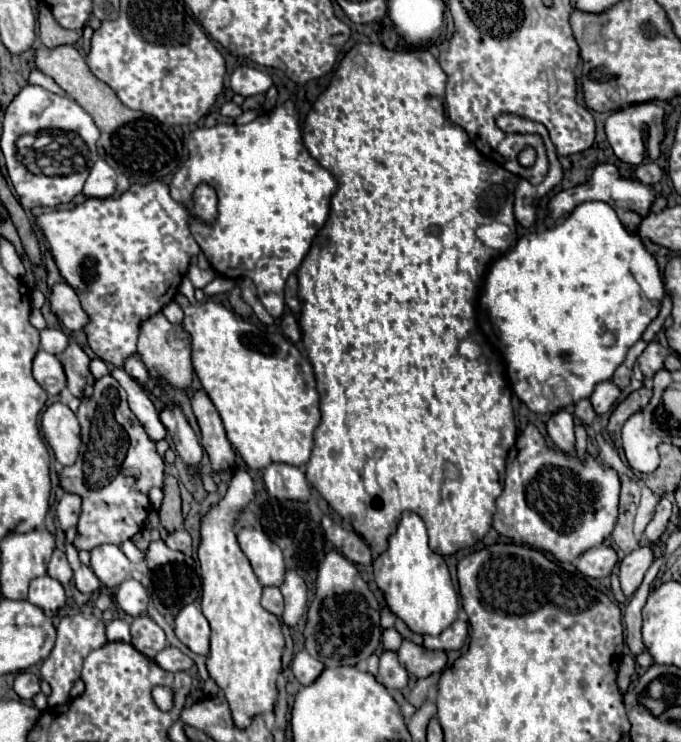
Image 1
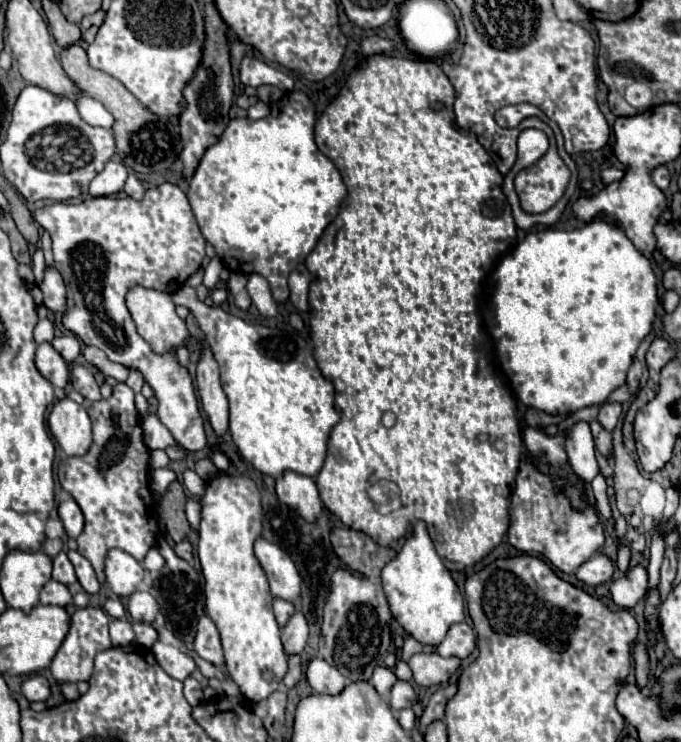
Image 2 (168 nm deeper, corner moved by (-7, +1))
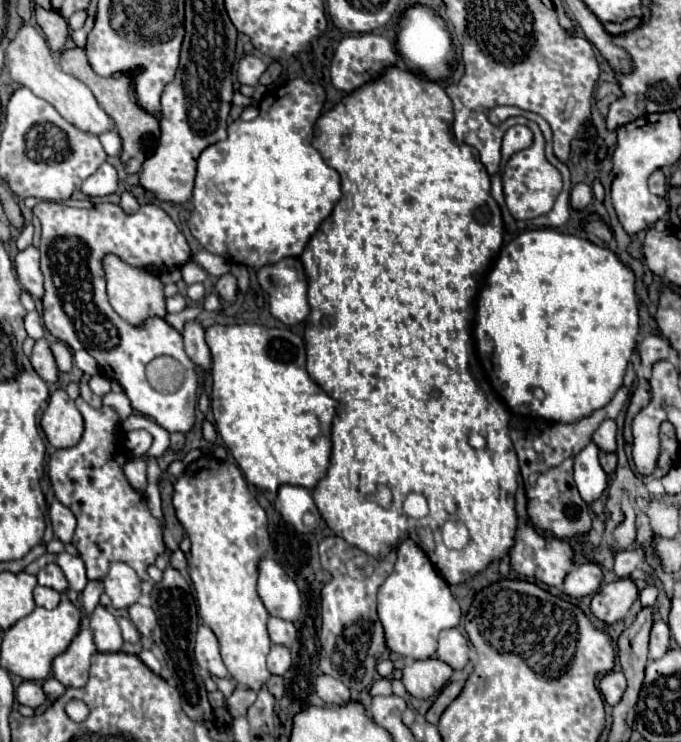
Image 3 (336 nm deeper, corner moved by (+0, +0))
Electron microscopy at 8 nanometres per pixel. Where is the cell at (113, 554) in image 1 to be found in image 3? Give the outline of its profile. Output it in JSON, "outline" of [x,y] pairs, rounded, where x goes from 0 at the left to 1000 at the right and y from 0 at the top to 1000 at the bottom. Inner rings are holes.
{"outline":[[[167,757],[162,763],[159,776],[153,779],[153,790],[156,801],[164,809],[164,817],[173,822],[200,814],[206,806],[206,779],[182,757]]]}

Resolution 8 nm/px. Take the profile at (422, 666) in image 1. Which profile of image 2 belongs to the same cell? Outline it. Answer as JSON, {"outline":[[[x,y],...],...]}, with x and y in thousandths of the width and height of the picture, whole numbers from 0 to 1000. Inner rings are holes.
{"outline":[[[609,880],[601,888],[601,899],[606,904],[606,915],[612,923],[645,923],[653,920],[671,902],[671,885],[645,885],[645,880]]]}

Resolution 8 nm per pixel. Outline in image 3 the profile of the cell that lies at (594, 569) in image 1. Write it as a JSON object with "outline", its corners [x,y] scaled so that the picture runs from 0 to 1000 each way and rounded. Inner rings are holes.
{"outline":[[[855,760],[846,763],[831,779],[828,779],[828,792],[825,798],[837,806],[855,806],[875,801],[884,784],[884,768],[878,760]]]}

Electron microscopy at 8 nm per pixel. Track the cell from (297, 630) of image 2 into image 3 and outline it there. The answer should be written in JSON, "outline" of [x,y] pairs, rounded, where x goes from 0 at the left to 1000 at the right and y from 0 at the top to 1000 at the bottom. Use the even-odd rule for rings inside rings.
{"outline":[[[399,871],[396,881],[394,881],[394,903],[396,908],[405,911],[417,911],[417,906],[426,900],[429,889],[426,889],[426,876],[417,871]]]}

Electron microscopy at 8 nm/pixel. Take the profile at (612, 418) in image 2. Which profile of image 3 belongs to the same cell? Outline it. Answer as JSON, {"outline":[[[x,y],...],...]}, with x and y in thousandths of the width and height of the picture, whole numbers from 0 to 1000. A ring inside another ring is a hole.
{"outline":[[[887,566],[872,582],[872,596],[887,609],[905,609],[905,569]]]}

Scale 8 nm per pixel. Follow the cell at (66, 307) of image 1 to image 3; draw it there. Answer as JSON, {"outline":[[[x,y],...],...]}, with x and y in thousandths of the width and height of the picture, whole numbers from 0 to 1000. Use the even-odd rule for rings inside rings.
{"outline":[[[41,332],[35,337],[29,337],[21,348],[21,361],[26,369],[29,383],[35,385],[35,391],[41,391],[47,399],[62,402],[65,388],[62,388],[62,367],[59,367],[59,342],[56,334]]]}

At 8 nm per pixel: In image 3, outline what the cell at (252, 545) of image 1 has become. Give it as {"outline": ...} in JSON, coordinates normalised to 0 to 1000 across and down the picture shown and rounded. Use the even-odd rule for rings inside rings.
{"outline":[[[388,752],[379,765],[379,803],[394,827],[435,838],[443,822],[443,803],[435,784],[429,784],[429,779],[399,752]]]}

